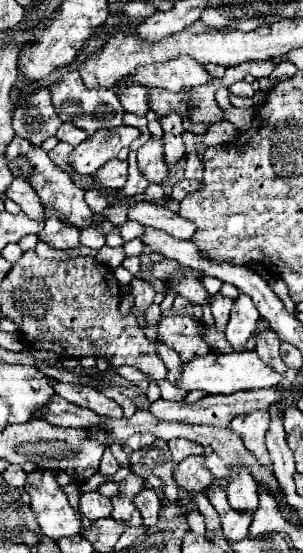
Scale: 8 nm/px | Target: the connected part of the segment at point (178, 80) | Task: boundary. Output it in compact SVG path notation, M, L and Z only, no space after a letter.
M177 57L159 65L147 65L137 69L131 77L123 79L123 83L163 87L167 91L193 89L199 85L207 85L211 81L211 73L193 57Z

